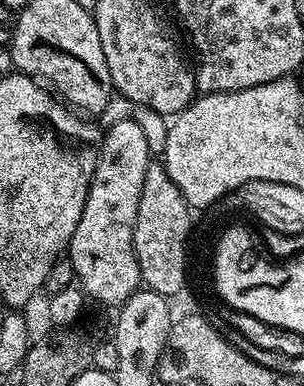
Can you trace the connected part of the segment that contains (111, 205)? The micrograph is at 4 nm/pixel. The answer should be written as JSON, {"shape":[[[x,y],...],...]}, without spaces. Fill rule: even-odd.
{"shape":[[[137,118],[116,120],[101,136],[98,164],[84,201],[84,213],[80,213],[80,225],[76,225],[76,233],[72,233],[68,257],[74,266],[77,282],[93,302],[95,299],[98,303],[107,303],[111,309],[121,307],[134,291],[139,290],[142,283],[140,265],[134,252],[134,230],[136,209],[140,209],[140,189],[144,189],[144,173],[148,173],[151,162],[152,152],[148,149],[144,129],[140,129]]]}

